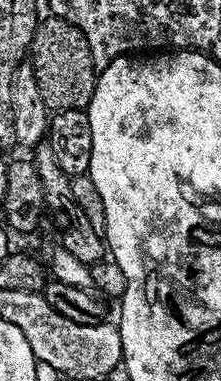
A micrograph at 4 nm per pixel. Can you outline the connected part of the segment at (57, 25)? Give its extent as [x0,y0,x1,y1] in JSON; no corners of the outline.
[30,18,98,113]

